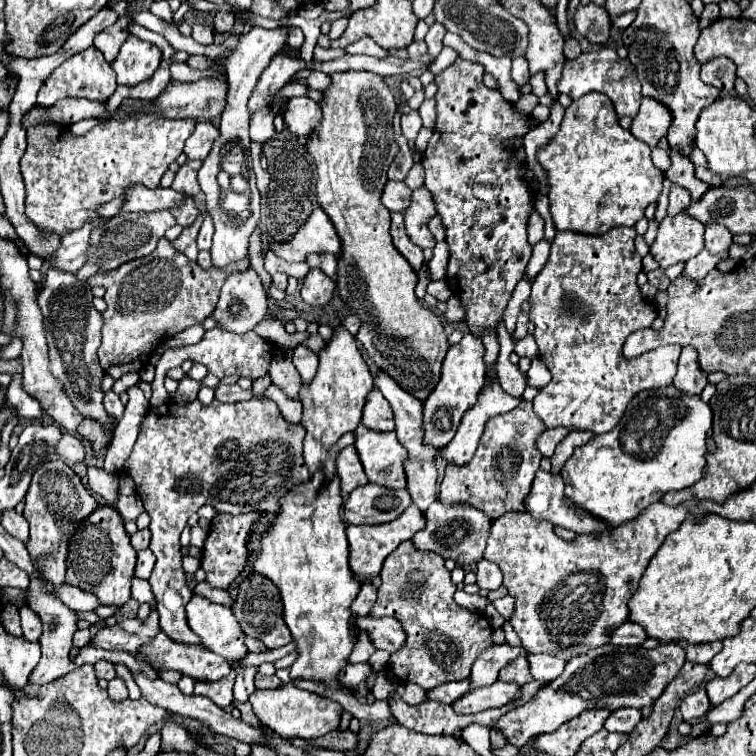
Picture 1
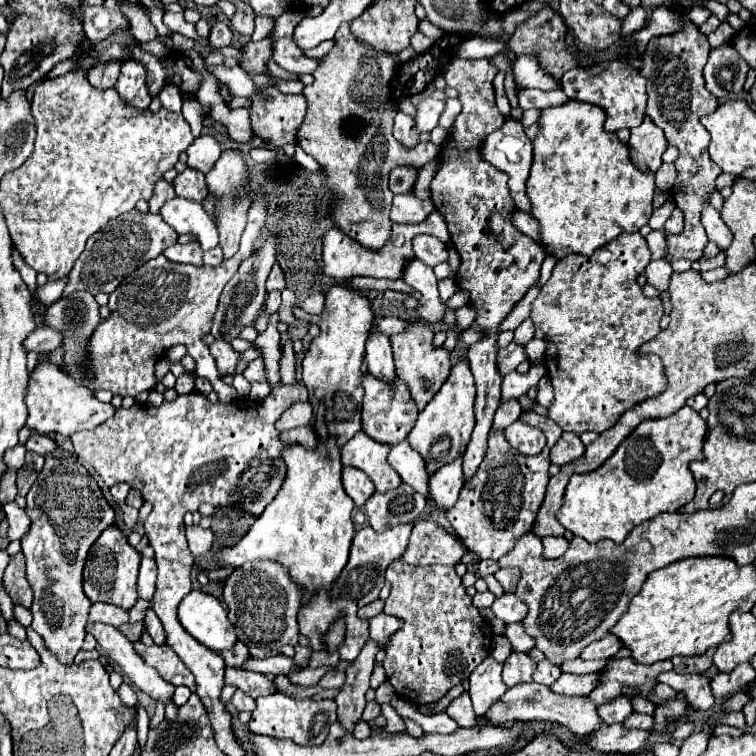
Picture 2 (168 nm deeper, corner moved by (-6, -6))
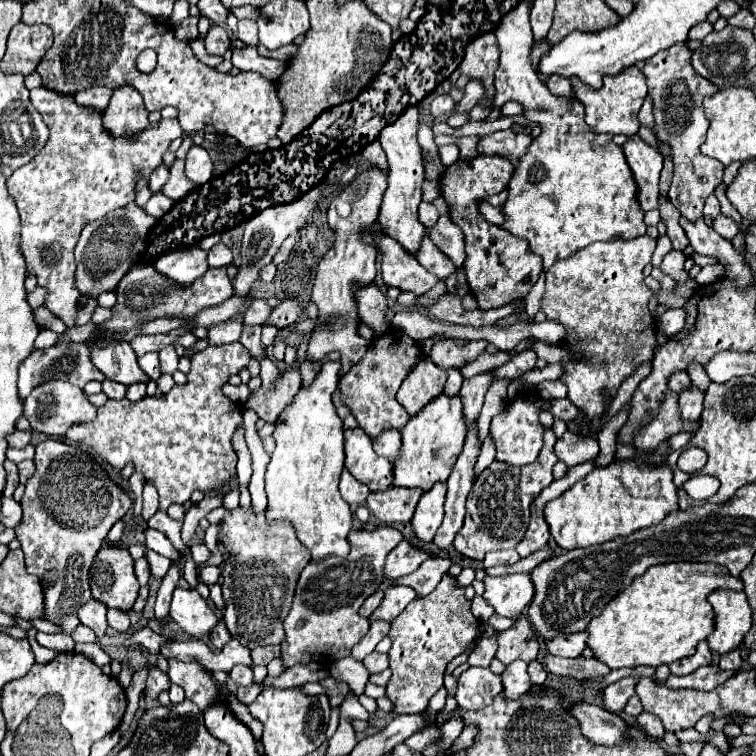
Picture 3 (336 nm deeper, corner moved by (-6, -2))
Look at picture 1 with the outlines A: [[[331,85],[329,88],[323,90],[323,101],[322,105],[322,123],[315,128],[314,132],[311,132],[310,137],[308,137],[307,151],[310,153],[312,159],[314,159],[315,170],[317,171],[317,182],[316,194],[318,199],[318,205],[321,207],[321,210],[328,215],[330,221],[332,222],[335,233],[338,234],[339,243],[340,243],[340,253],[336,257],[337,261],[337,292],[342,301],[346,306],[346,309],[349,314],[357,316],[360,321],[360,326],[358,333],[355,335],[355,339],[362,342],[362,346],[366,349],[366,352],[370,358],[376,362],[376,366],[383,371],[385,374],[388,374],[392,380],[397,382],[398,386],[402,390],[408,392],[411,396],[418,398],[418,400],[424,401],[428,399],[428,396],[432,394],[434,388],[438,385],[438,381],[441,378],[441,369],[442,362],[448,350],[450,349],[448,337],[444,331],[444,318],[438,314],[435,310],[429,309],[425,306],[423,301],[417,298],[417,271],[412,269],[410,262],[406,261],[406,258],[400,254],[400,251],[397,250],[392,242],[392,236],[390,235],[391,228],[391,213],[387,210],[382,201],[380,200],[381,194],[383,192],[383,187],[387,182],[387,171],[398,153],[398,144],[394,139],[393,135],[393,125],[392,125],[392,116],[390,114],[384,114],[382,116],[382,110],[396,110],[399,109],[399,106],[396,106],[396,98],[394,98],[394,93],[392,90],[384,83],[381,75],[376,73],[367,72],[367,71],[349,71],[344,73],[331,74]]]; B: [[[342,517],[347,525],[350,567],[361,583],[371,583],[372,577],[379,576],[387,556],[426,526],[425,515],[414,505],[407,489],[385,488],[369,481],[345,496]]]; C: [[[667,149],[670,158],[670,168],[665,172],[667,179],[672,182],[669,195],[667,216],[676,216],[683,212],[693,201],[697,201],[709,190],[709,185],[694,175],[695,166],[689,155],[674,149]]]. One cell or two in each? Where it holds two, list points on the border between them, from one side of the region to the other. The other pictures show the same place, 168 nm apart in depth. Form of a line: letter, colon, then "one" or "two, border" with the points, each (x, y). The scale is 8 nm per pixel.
A: one
B: two, border (413, 503), (394, 519), (384, 523), (347, 525)
C: two, border (673, 183), (683, 185), (689, 191), (693, 200)

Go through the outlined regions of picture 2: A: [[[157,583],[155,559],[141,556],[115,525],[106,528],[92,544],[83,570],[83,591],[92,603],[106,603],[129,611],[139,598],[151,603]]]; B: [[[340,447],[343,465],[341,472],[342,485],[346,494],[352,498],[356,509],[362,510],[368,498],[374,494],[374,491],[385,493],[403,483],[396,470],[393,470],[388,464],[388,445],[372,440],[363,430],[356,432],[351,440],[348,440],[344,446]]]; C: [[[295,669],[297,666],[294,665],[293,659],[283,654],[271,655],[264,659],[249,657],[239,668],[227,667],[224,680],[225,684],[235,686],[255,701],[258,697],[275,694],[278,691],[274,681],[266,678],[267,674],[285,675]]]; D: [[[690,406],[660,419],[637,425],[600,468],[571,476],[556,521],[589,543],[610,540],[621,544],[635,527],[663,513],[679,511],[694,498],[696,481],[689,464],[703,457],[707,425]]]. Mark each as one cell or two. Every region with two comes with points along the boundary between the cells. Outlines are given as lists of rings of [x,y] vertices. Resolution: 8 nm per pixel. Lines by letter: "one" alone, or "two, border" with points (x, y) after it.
A: two, border (141, 556), (136, 579), (136, 590), (139, 597)
B: two, border (343, 467), (357, 467), (371, 481), (375, 490)
C: two, border (239, 668), (260, 672), (265, 675)
D: one

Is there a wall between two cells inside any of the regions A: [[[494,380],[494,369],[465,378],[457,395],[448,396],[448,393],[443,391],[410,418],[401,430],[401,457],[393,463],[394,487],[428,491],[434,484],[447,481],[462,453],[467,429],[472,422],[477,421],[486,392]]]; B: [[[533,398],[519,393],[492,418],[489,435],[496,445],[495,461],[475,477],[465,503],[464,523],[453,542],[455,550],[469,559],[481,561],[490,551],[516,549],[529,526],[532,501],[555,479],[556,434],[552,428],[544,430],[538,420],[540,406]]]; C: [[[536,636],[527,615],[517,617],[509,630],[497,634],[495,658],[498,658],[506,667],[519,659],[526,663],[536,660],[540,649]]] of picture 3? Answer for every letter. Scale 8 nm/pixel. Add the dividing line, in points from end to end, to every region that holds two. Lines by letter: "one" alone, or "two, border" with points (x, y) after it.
A: two, border (458, 393), (463, 407), (463, 418), (467, 427)
B: two, border (545, 430), (542, 445), (530, 463), (513, 466), (499, 459), (495, 460)
C: one

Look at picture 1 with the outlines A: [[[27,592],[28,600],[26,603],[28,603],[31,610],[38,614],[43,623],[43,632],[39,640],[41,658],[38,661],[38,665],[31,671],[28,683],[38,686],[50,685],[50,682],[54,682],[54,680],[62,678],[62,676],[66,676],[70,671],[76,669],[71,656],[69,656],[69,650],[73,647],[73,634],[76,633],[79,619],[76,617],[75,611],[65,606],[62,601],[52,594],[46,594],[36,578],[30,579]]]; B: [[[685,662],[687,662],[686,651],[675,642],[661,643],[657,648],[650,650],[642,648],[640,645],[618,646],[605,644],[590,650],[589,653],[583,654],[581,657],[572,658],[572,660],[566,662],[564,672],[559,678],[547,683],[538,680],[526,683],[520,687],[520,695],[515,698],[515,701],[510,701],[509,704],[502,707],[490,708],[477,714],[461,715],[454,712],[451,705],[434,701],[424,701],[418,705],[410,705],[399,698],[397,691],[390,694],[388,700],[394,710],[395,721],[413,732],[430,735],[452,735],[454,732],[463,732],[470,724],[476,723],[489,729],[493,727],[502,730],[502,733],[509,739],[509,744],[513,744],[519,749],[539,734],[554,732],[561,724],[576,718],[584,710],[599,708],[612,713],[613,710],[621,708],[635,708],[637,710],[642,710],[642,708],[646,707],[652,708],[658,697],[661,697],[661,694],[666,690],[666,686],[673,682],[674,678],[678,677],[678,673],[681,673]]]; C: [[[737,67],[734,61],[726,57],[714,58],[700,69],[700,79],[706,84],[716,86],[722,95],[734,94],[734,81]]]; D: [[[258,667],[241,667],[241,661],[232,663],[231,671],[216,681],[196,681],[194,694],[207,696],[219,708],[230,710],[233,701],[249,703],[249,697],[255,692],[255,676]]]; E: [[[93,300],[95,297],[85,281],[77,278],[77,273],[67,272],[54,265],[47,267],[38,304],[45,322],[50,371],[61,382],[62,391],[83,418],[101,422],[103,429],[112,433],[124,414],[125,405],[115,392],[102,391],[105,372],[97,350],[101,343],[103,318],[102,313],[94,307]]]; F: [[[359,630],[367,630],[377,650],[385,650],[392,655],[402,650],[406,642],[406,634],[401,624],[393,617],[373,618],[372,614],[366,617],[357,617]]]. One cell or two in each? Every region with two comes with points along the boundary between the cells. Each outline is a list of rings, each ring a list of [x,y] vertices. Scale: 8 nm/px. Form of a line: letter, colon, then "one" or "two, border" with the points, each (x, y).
A: one
B: two, border (545, 683), (525, 703), (510, 709), (500, 716), (492, 724), (493, 726)
C: one
D: two, border (232, 666), (237, 668), (232, 688), (233, 700)
E: two, border (105, 393), (102, 399), (103, 407), (116, 421)
F: one

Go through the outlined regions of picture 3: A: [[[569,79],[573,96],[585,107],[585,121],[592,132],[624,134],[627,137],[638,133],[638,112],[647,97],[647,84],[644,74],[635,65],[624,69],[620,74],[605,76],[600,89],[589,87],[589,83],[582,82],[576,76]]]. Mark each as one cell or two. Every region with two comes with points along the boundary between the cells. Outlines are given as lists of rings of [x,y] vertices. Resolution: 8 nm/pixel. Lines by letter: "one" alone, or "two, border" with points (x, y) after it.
A: one

